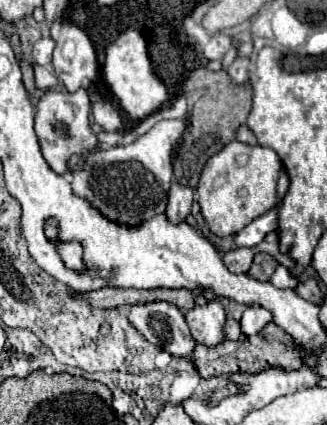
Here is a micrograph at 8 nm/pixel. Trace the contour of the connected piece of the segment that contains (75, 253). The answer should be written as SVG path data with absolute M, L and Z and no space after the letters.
M58 243L58 251L60 251L60 257L66 263L66 267L76 269L76 271L82 271L84 269L80 243Z

